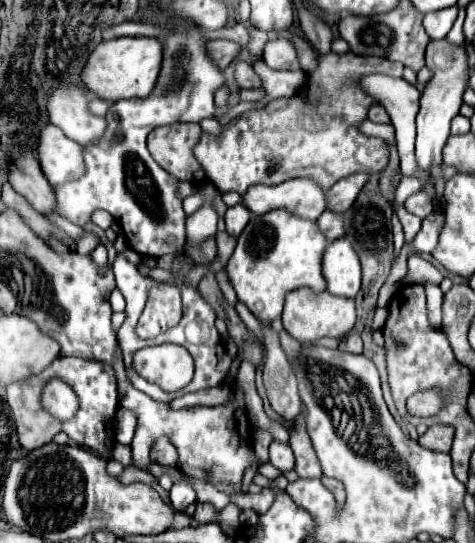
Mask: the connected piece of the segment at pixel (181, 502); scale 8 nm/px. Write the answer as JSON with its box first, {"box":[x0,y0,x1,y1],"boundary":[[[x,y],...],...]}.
{"box":[169,481,197,511],"boundary":[[[187,481],[175,483],[171,487],[169,495],[171,495],[171,505],[173,505],[175,511],[185,511],[187,505],[191,505],[191,503],[197,501],[197,493],[195,493],[195,489]]]}

